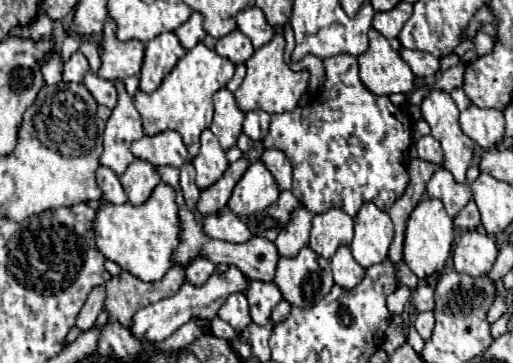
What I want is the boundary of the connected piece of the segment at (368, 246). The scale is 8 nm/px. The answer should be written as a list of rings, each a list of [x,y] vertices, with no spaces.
[[[365,202],[355,216],[355,238],[351,242],[353,258],[369,268],[381,264],[393,240],[393,222],[387,212],[379,210],[373,202]]]

